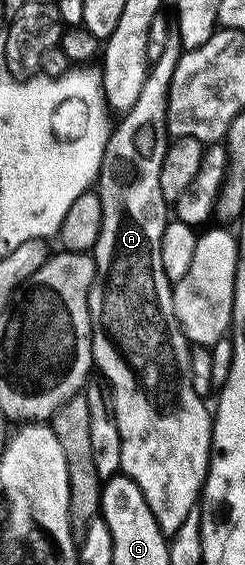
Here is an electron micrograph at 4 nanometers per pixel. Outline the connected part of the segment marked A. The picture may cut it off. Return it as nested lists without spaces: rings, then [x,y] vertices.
[[[171,33],[168,37],[168,45],[164,45],[164,54],[160,56],[160,61],[149,64],[144,81],[144,89],[140,89],[140,97],[136,97],[136,105],[132,105],[130,111],[117,120],[116,126],[111,130],[110,140],[106,142],[102,164],[98,170],[96,180],[96,190],[100,201],[102,202],[102,228],[100,237],[96,241],[93,249],[94,257],[94,287],[90,291],[90,320],[94,330],[94,367],[102,370],[105,382],[110,388],[114,398],[114,416],[116,425],[120,429],[120,461],[122,462],[121,474],[127,475],[144,493],[156,521],[160,525],[162,534],[167,537],[173,537],[184,525],[188,513],[196,510],[200,503],[200,492],[206,484],[206,471],[210,467],[210,437],[212,434],[212,411],[206,408],[207,400],[192,389],[190,380],[190,353],[191,344],[186,335],[180,329],[176,321],[174,312],[174,293],[172,284],[168,276],[164,273],[164,264],[160,261],[160,237],[164,237],[164,229],[168,222],[168,204],[164,193],[160,193],[160,165],[164,165],[164,153],[168,146],[168,132],[166,130],[166,106],[168,105],[168,93],[170,92],[170,82],[172,73],[176,69],[178,59],[182,56],[182,42],[179,41],[177,34]]]

